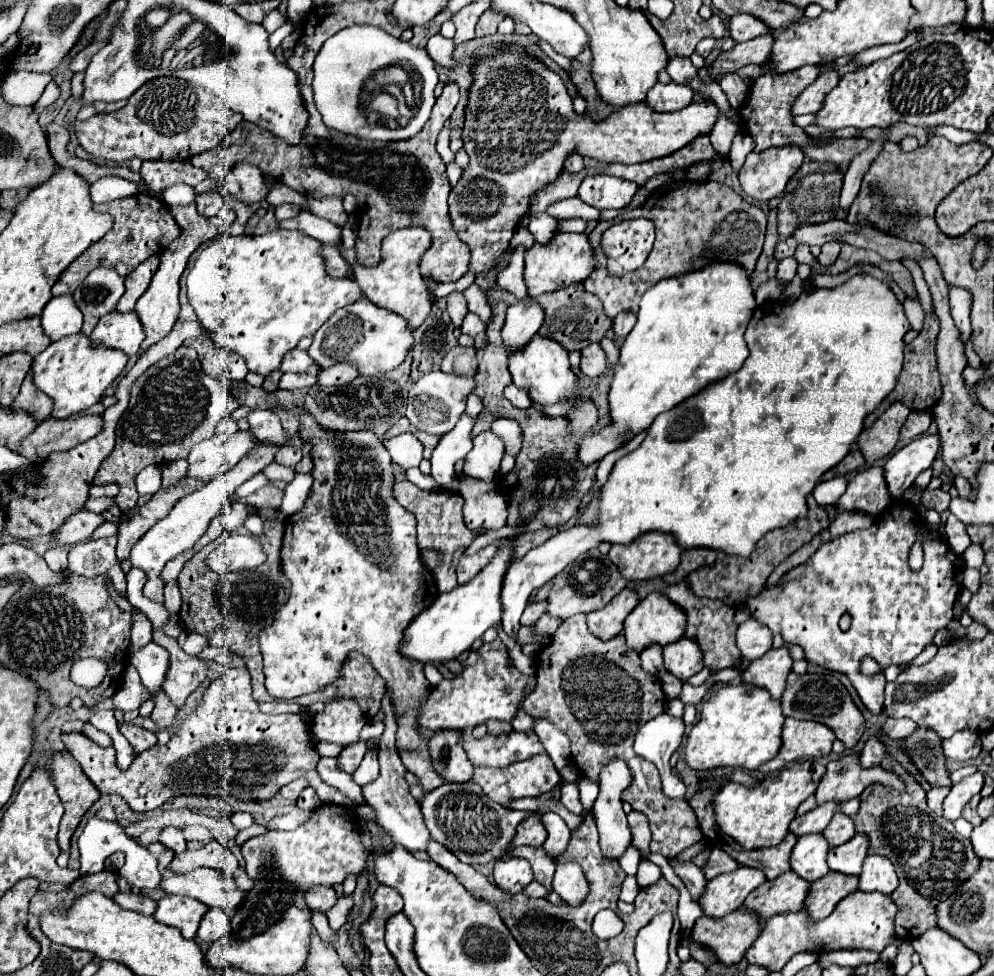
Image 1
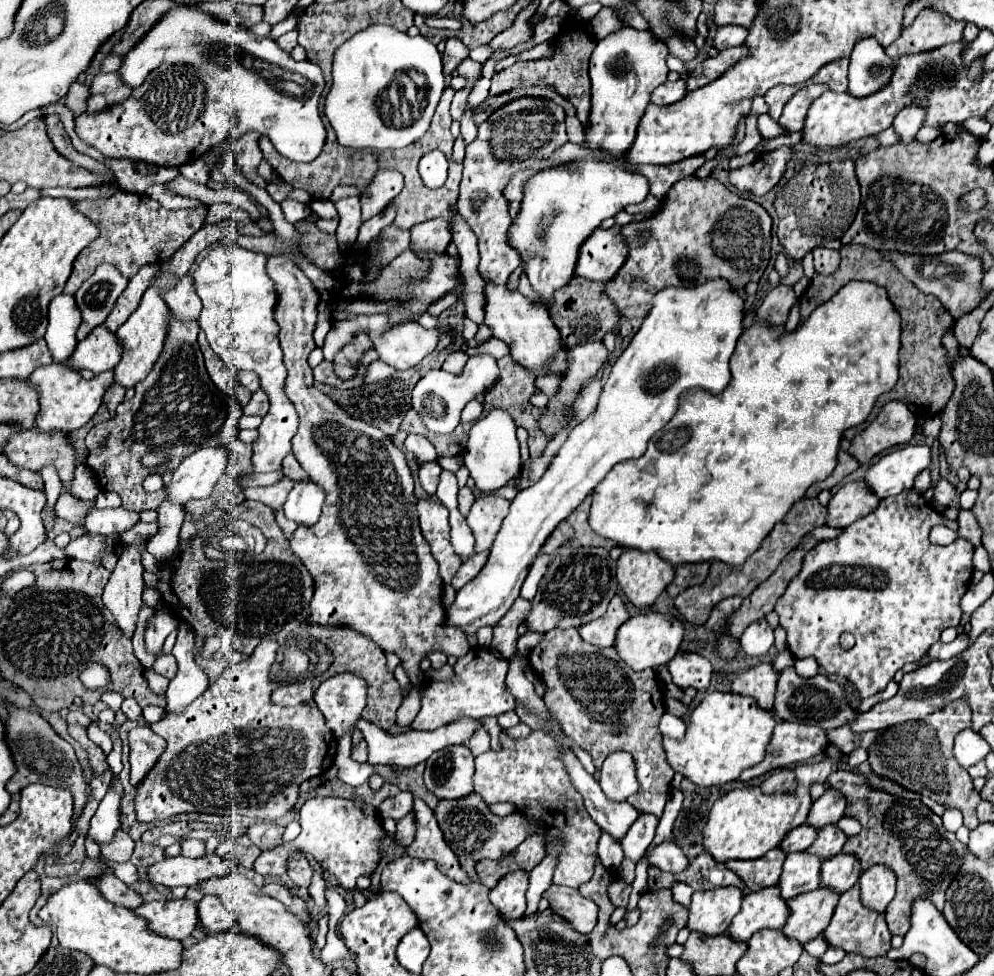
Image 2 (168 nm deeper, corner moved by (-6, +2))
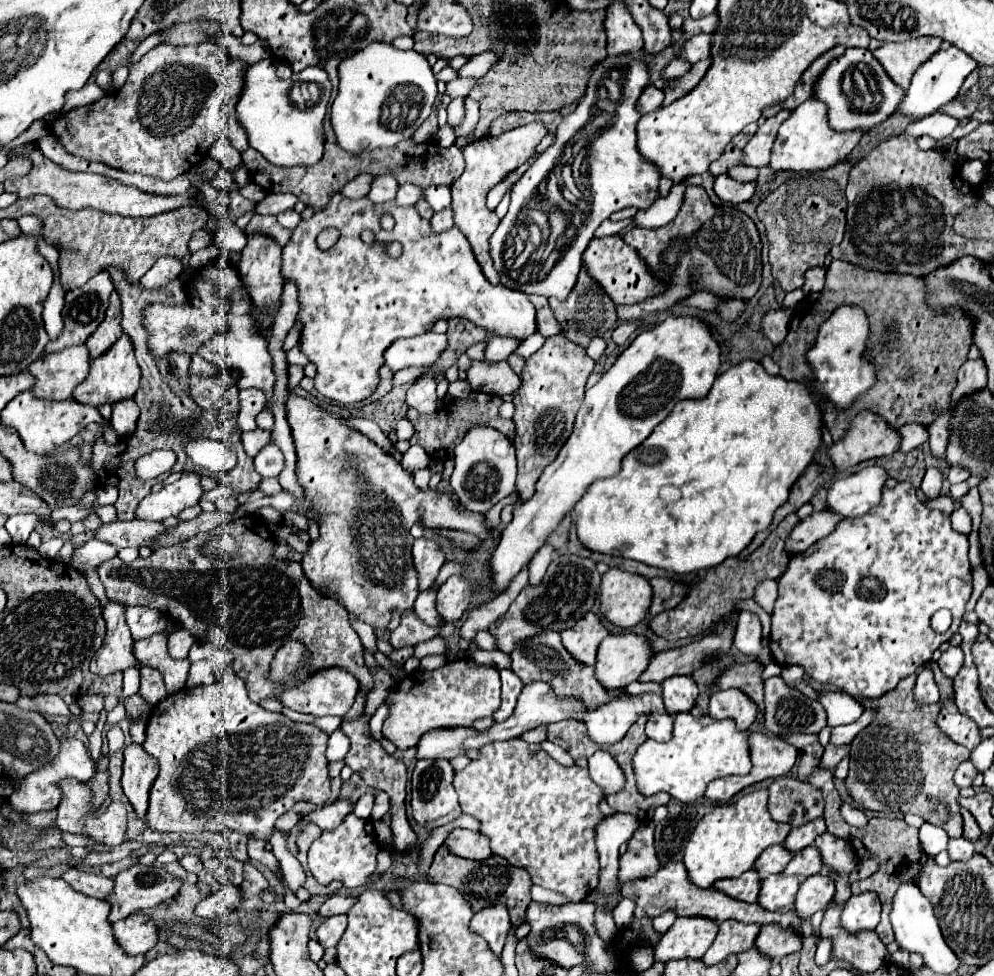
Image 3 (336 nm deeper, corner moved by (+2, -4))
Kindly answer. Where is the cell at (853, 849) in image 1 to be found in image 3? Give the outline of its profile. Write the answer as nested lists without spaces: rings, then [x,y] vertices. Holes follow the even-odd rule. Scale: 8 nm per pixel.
[[[820,874],[806,878],[800,884],[800,890],[796,894],[796,902],[794,902],[796,916],[810,918],[814,912],[824,910],[828,906],[828,902],[832,900],[834,892],[836,892],[836,888],[830,878],[820,876]]]

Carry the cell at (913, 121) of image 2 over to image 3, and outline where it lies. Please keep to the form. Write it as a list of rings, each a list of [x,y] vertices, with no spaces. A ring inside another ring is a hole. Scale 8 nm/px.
[[[950,46],[948,50],[938,50],[932,58],[928,58],[916,72],[912,78],[910,88],[906,90],[906,96],[900,104],[900,112],[906,114],[908,118],[924,118],[928,114],[932,114],[934,110],[938,110],[940,106],[944,106],[946,102],[954,100],[958,96],[958,90],[962,86],[962,82],[968,78],[968,74],[978,66],[978,62],[974,62],[974,58],[970,58],[966,52]]]

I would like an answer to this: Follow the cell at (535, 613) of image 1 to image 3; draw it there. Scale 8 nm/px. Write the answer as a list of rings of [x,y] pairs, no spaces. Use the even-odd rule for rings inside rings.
[[[488,630],[479,631],[475,637],[475,642],[479,648],[484,650],[496,650],[496,639]]]

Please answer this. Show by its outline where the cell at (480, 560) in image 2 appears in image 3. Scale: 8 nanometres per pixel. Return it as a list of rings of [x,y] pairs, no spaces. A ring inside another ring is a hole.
[[[450,576],[448,582],[438,590],[436,610],[444,618],[444,622],[458,622],[468,608],[468,598],[470,580],[466,580],[464,576]]]

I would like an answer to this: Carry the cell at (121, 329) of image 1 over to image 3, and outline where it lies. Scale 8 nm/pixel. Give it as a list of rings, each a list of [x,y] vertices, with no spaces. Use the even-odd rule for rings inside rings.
[[[70,346],[54,354],[44,354],[28,372],[34,376],[34,396],[46,400],[66,400],[72,390],[84,382],[90,370],[86,346]]]

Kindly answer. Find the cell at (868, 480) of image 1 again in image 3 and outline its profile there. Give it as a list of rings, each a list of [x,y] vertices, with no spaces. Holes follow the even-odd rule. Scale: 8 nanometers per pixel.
[[[820,510],[810,514],[802,522],[798,522],[796,528],[790,532],[790,538],[786,540],[786,554],[796,556],[804,552],[808,546],[818,542],[820,538],[826,538],[838,522],[840,518],[830,510]]]

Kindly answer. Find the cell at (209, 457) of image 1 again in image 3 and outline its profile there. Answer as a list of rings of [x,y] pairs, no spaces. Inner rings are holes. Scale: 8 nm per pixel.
[[[184,472],[180,480],[160,488],[158,492],[150,492],[146,498],[142,498],[142,504],[138,504],[134,516],[138,520],[162,522],[170,516],[178,516],[188,506],[198,504],[202,492],[204,490],[198,482],[198,474]]]

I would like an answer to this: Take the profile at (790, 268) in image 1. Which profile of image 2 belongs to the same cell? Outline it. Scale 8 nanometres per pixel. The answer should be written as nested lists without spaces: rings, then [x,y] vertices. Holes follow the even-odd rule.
[[[780,284],[768,292],[762,306],[756,310],[756,316],[770,324],[784,324],[794,302],[796,302],[794,288]]]

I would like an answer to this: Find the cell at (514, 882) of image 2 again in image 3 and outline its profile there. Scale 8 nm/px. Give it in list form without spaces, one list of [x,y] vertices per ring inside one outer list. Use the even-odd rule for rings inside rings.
[[[492,906],[492,908],[484,908],[480,912],[474,914],[474,918],[470,920],[470,926],[474,930],[474,934],[482,936],[486,940],[486,944],[490,946],[490,950],[494,954],[502,954],[502,948],[506,944],[506,936],[510,932],[510,918],[508,918],[508,908],[506,906]]]

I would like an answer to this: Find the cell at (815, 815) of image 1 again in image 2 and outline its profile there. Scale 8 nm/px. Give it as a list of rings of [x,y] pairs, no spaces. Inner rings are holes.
[[[802,824],[802,826],[798,826],[798,828],[788,832],[788,836],[786,836],[786,840],[782,840],[780,848],[784,852],[806,850],[816,840],[816,836],[818,836],[818,828],[814,828],[810,824]]]

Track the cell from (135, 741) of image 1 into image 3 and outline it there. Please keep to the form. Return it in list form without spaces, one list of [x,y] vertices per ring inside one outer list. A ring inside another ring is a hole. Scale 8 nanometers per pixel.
[[[130,744],[124,750],[122,788],[138,818],[146,816],[148,792],[158,774],[158,762],[150,758],[140,744]]]

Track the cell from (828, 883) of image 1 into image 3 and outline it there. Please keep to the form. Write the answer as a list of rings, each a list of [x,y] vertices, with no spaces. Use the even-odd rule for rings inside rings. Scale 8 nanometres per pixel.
[[[762,926],[754,948],[772,960],[780,960],[792,952],[800,952],[802,940],[792,930],[780,930],[778,926]]]

